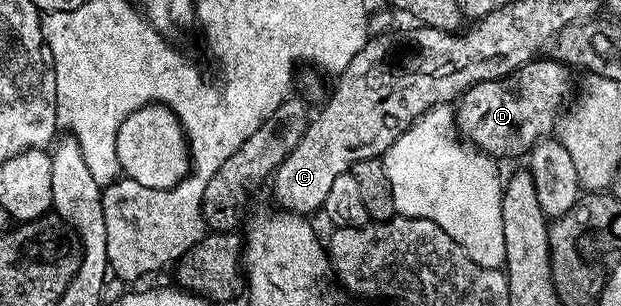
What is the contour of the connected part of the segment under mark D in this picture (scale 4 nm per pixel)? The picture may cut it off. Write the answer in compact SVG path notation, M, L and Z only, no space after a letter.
M535 58L524 66L512 70L507 76L485 80L467 88L456 101L454 122L463 140L474 145L480 152L495 158L502 156L525 157L539 140L549 137L559 127L560 117L567 107L575 87L571 69L558 60Z

